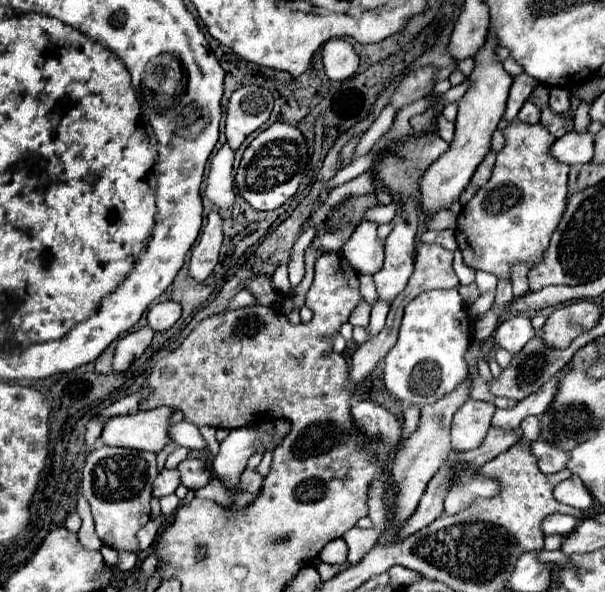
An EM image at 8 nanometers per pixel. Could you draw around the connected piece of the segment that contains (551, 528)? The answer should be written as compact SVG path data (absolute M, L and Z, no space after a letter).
M553 513L547 515L541 523L541 531L543 535L569 535L573 529L577 527L577 519L571 515L561 515L561 513Z

